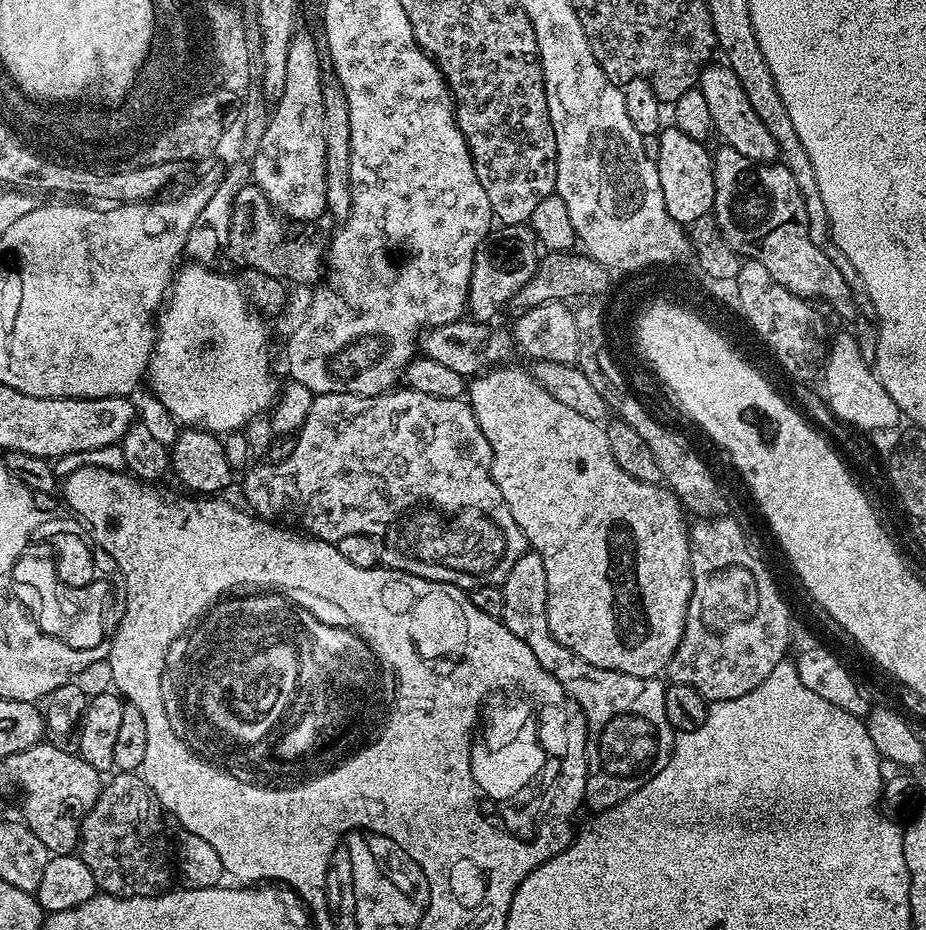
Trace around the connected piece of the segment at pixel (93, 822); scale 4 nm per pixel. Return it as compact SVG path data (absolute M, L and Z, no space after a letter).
M116 772L112 781L100 789L98 802L80 823L78 854L90 866L97 889L105 896L158 896L169 891L174 880L174 864L170 859L170 840L164 837L164 824L160 821L162 809L154 790L136 772Z

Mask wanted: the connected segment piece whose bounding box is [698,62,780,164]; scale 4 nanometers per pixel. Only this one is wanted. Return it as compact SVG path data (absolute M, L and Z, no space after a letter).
M709 63L702 71L698 87L700 93L706 98L710 109L712 127L717 137L721 136L723 143L729 148L738 150L745 158L758 160L762 164L773 163L779 157L780 150L774 142L770 130L762 126L762 118L758 118L754 106L750 106L750 98L746 98L746 90L742 90L742 82L738 82L738 74L728 67L727 63Z

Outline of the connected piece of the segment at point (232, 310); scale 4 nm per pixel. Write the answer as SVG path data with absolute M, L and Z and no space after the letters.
M188 262L184 269L181 267L175 273L174 279L170 285L170 291L154 321L156 325L156 342L152 346L152 357L148 363L146 373L146 384L152 387L151 395L158 402L166 406L180 426L190 428L205 428L208 432L217 434L227 434L229 432L238 432L251 422L255 416L265 415L275 404L277 395L282 387L281 381L276 381L276 376L272 373L272 348L268 345L268 328L265 317L250 303L247 296L244 295L243 287L235 275L227 276L224 272L215 272L215 267L205 266L200 262Z

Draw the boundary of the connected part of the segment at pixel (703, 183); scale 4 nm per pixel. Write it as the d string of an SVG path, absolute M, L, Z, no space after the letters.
M674 126L665 127L659 135L661 146L656 159L656 169L658 170L658 182L662 182L662 198L666 202L666 210L670 210L670 218L674 218L674 222L690 226L698 218L709 215L714 206L713 153L707 152L704 149L707 147L701 141L689 138L687 134L682 134L682 130L678 130Z

